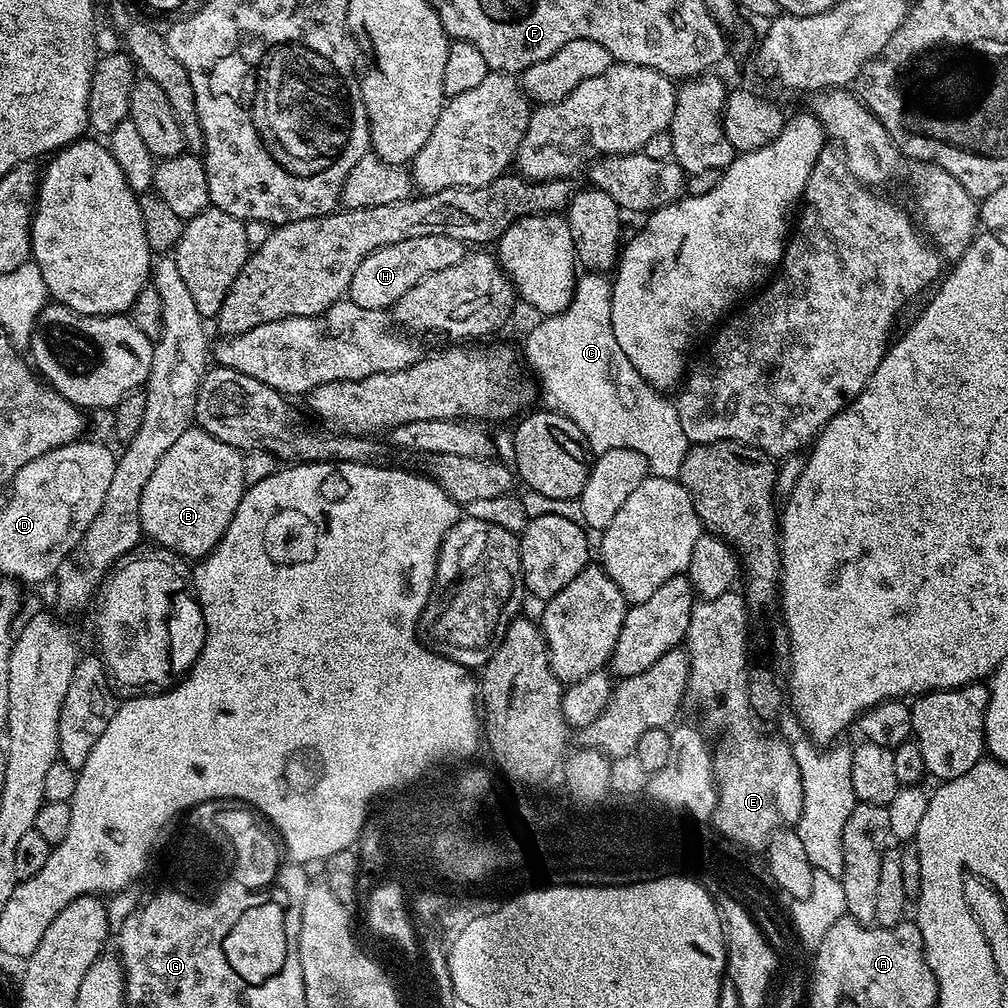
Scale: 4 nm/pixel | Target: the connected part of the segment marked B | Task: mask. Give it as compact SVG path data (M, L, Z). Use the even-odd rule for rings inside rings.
M193 426L188 429L158 462L154 474L150 474L150 482L142 490L142 506L140 507L140 531L156 544L177 552L180 556L208 556L218 546L218 542L226 534L234 514L238 510L238 502L244 496L246 485L243 478L243 455L241 449L230 446L208 432L200 431Z

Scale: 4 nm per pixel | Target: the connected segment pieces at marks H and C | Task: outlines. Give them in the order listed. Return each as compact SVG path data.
M427 236L426 238L406 238L406 242L394 242L394 246L380 248L370 254L354 270L354 278L350 278L347 299L353 300L366 310L391 309L393 304L410 290L410 286L418 286L422 278L434 274L438 270L446 270L446 266L454 266L466 255L465 245L454 238L445 236Z
M581 273L575 293L562 311L545 315L528 334L524 358L538 372L540 400L549 411L570 417L583 432L589 449L600 455L606 450L634 449L647 458L649 471L658 477L677 479L682 462L689 450L688 439L682 430L681 419L673 401L662 398L657 389L649 386L623 353L614 335L610 320L612 305L611 281L603 273Z

